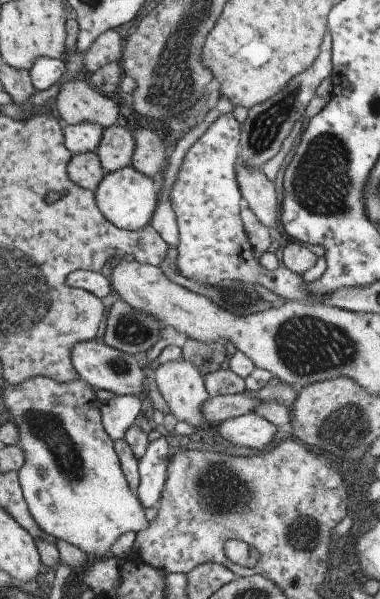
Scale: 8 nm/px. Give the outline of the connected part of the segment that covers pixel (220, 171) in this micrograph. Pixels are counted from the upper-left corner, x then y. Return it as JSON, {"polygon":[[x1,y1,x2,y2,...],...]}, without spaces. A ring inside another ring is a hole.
{"polygon":[[225,113,203,131,203,135,189,147,181,161,169,191,179,235,175,267,183,277,195,279,201,285,214,287,223,282,238,282,253,287,259,283,281,301,307,302,301,276,284,266,267,271,255,261,251,253,251,245,240,219,241,193,235,181,239,133,240,124,231,113]]}

